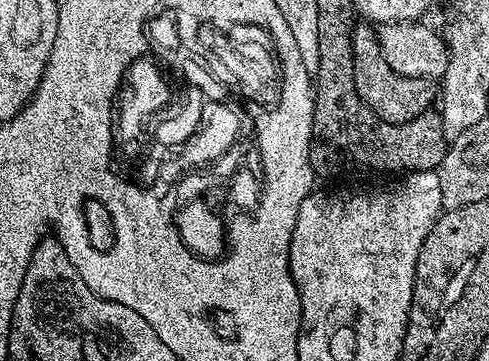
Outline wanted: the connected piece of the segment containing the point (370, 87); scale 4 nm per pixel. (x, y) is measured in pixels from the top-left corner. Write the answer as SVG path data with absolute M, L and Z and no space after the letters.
M360 21L353 29L354 84L359 97L366 106L387 123L414 121L422 112L429 110L437 102L438 87L433 80L402 77L394 73L390 65L380 55L380 36L371 22Z

